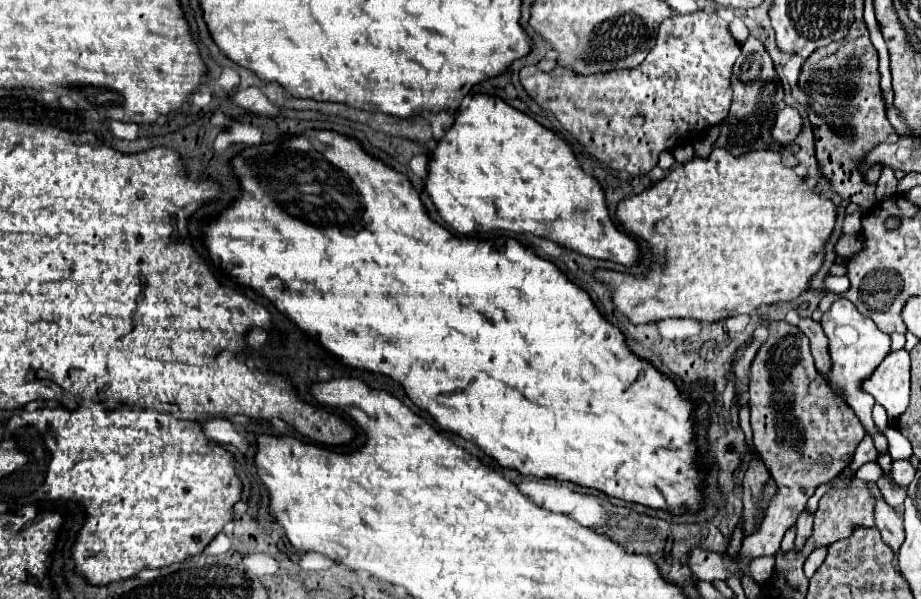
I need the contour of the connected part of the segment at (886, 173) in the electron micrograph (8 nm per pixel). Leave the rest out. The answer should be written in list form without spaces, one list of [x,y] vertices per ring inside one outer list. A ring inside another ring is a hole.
[[[887,167],[881,171],[881,177],[879,177],[879,183],[877,183],[877,199],[887,199],[893,195],[893,181],[895,181],[895,175],[893,175],[893,169]]]

